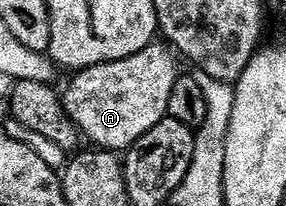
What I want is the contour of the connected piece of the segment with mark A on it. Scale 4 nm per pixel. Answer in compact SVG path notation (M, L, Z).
M161 41L150 43L147 49L139 49L131 57L123 57L119 61L107 61L94 67L84 67L82 71L72 76L73 80L66 85L65 91L60 92L63 105L71 121L75 121L78 131L86 140L89 139L94 148L114 153L124 153L143 137L143 133L151 133L159 121L163 121L169 114L171 89L175 89L175 81L179 74L179 62L172 46Z

